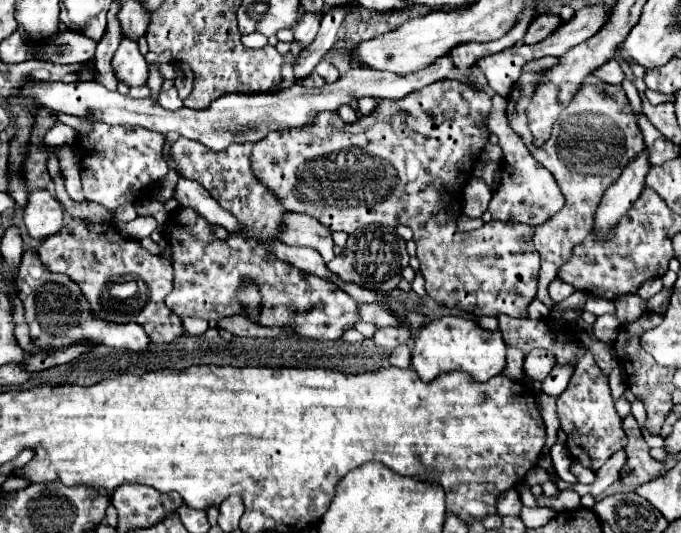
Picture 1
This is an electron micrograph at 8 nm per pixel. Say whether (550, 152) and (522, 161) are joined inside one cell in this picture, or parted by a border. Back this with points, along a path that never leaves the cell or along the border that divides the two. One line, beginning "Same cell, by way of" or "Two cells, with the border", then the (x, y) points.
Two cells, with the border (509, 124), (510, 128), (520, 136), (521, 141), (524, 142), (532, 156), (552, 173), (552, 176), (554, 176), (562, 190)

